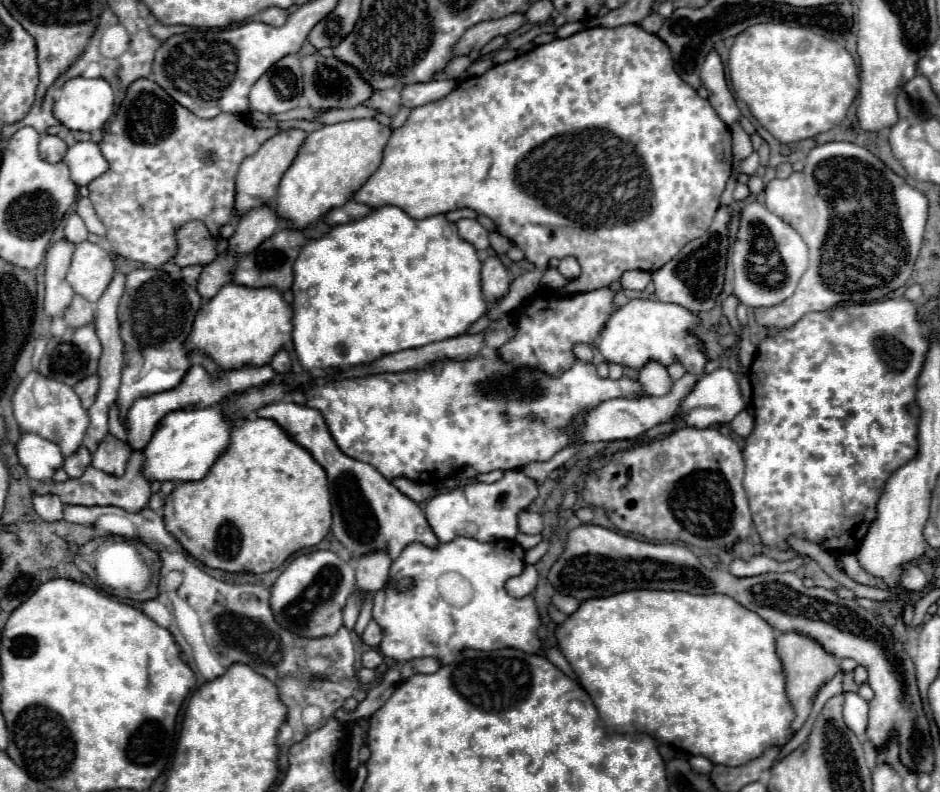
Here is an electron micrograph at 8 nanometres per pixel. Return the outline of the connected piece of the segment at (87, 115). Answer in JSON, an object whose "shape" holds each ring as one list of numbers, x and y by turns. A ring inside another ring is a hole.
{"shape":[[71,78,61,88,53,114,69,130,91,132,103,128,113,114,113,88,103,78]]}

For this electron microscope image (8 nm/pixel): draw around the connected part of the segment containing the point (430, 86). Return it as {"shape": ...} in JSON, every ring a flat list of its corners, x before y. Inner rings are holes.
{"shape":[[431,80,425,84,409,84,403,88,403,106,407,108,417,108,435,100,445,98,449,92,453,92,457,82,453,80]]}

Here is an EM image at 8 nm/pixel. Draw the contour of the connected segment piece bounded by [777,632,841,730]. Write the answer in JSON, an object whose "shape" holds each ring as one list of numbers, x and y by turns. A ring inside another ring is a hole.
{"shape":[[799,632,779,634,777,636,777,654,783,662,785,676,787,676,787,696,795,708,795,714,797,714,797,718,793,722,793,730,799,730,813,708,817,692,841,670,839,660,833,654,829,654,819,642,815,642,813,638,809,638,805,634,799,634]]}

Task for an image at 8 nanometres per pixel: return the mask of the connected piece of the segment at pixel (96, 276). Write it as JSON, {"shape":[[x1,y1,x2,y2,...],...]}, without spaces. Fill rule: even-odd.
{"shape":[[81,242,75,246,67,280,79,296,97,302,111,282,113,272,115,264,99,244]]}

